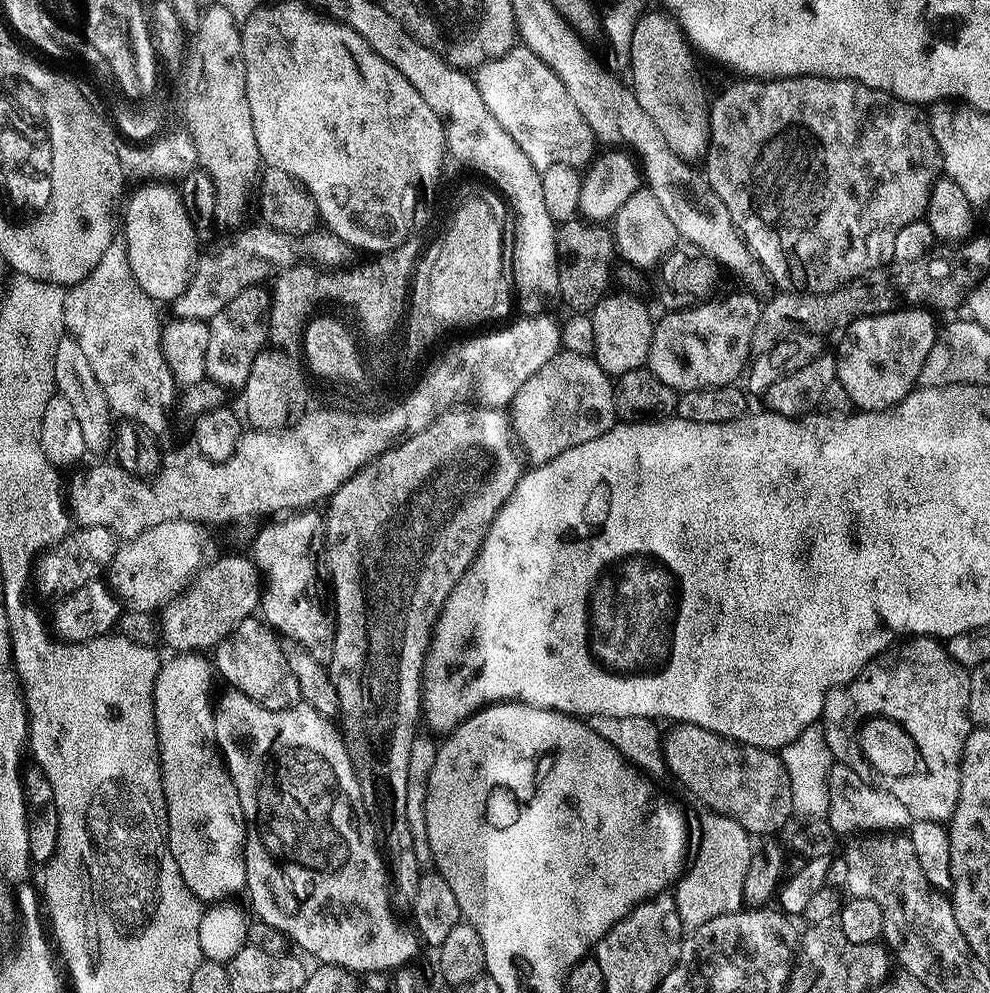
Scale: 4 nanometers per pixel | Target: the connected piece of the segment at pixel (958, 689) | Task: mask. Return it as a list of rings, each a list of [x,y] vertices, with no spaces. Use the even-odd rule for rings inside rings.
[[[913,636],[905,639],[905,644],[897,643],[891,650],[879,655],[864,671],[859,672],[848,684],[832,689],[824,700],[822,727],[828,748],[839,763],[854,770],[858,777],[880,791],[894,794],[903,806],[909,808],[913,817],[941,822],[951,821],[956,812],[956,797],[960,795],[960,759],[964,756],[964,743],[968,741],[970,717],[970,676],[967,671],[950,655],[949,649],[941,641],[930,636]]]

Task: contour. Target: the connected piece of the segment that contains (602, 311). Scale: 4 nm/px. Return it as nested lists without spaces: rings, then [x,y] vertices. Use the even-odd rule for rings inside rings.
[[[620,292],[617,296],[605,295],[592,309],[592,326],[594,328],[594,359],[609,376],[618,378],[630,370],[638,370],[648,363],[652,345],[654,316],[636,296],[627,296]]]

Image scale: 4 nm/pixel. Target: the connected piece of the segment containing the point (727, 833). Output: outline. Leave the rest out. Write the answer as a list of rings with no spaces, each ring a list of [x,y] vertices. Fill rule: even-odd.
[[[711,810],[703,814],[700,841],[695,841],[690,863],[674,888],[676,916],[684,930],[695,930],[706,926],[712,918],[741,911],[746,874],[754,859],[753,837],[742,825]]]

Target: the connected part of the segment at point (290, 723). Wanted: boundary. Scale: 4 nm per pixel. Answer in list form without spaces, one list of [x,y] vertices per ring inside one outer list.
[[[224,690],[224,693],[219,693],[218,699],[214,704],[214,711],[212,713],[214,718],[214,739],[217,747],[220,749],[220,755],[224,757],[224,767],[227,768],[230,778],[234,782],[234,790],[238,790],[238,802],[242,806],[242,814],[244,815],[244,823],[246,825],[246,839],[244,842],[244,860],[245,860],[245,882],[246,882],[246,895],[252,899],[252,908],[256,911],[256,916],[264,924],[269,924],[276,932],[281,932],[284,936],[289,936],[302,951],[305,952],[305,957],[313,956],[316,962],[320,964],[335,964],[338,968],[345,968],[346,971],[353,974],[361,974],[360,972],[380,972],[383,968],[393,968],[393,970],[399,970],[405,966],[411,965],[411,960],[416,956],[416,944],[418,945],[418,936],[411,927],[403,928],[398,921],[392,917],[392,908],[394,909],[394,897],[390,891],[390,876],[386,872],[383,876],[372,876],[372,872],[368,872],[368,864],[364,860],[364,840],[360,840],[360,832],[356,832],[356,820],[352,820],[352,812],[357,812],[361,807],[358,803],[361,799],[362,793],[360,790],[360,776],[356,771],[355,764],[352,763],[352,758],[348,754],[348,744],[346,743],[345,737],[341,735],[336,728],[332,725],[333,721],[329,717],[318,714],[318,710],[314,710],[309,704],[303,702],[297,702],[292,705],[291,708],[264,708],[260,704],[255,704],[250,698],[246,698],[246,694],[237,692],[235,690]]]

